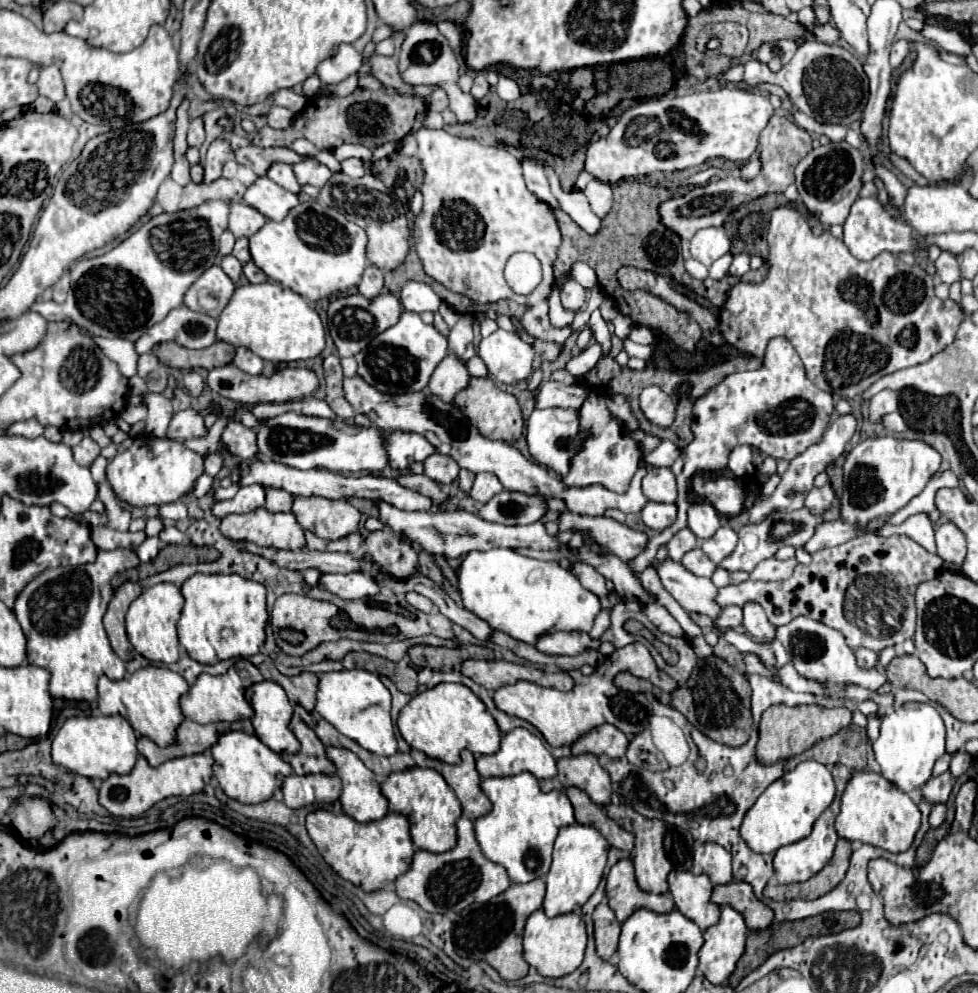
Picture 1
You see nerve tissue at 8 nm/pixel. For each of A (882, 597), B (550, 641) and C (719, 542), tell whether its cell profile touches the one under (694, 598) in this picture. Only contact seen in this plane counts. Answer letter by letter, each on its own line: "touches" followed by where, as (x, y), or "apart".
A: touches (715, 597)
B: apart
C: apart

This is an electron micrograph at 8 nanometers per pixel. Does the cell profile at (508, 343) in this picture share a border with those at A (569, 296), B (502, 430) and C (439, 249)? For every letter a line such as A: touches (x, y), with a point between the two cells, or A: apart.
A: apart
B: touches (495, 381)
C: touches (550, 341)

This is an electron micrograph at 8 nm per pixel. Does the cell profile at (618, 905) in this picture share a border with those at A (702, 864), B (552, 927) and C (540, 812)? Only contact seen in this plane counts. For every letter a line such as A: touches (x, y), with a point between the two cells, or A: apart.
A: apart
B: apart
C: apart

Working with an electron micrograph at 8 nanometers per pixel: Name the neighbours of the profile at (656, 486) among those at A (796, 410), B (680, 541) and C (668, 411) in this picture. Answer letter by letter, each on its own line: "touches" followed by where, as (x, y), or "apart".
A: touches (677, 488)
B: apart
C: apart

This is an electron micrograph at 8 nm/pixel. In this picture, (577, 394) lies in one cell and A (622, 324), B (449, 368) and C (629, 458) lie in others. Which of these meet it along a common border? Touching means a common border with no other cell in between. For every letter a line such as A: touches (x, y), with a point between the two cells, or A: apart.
A: apart
B: apart
C: touches (585, 401)

